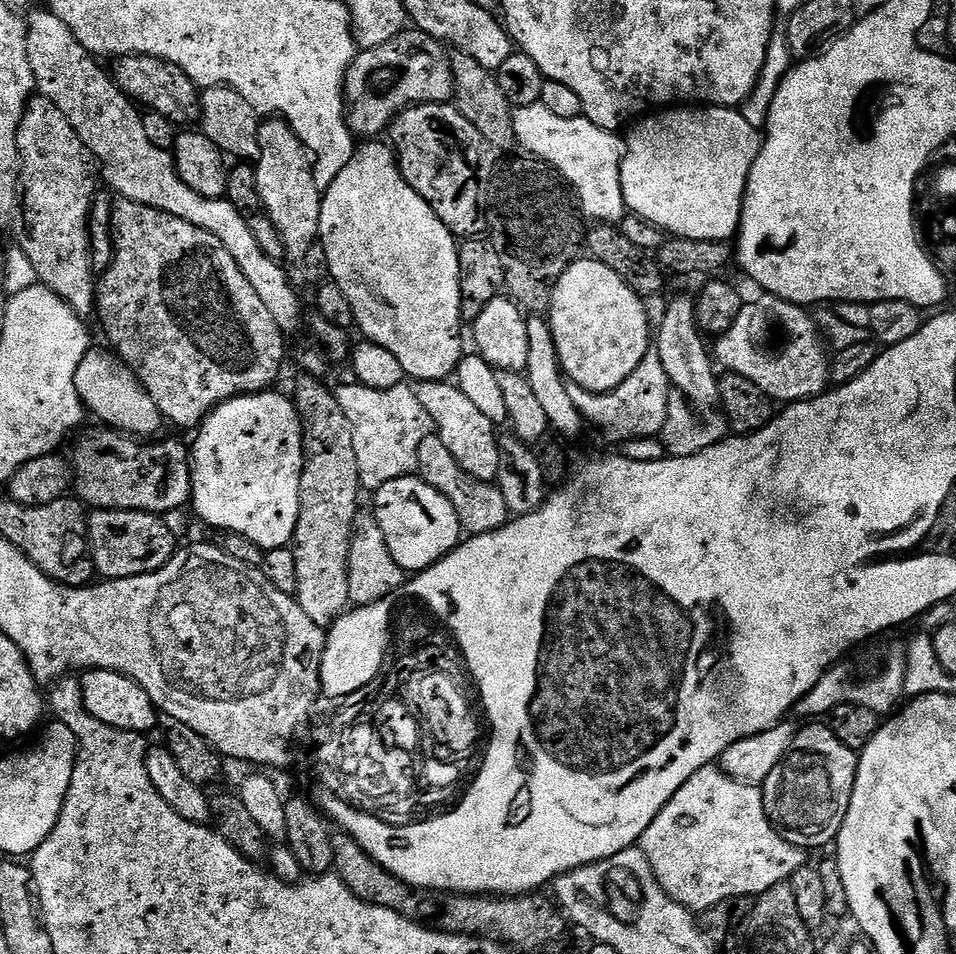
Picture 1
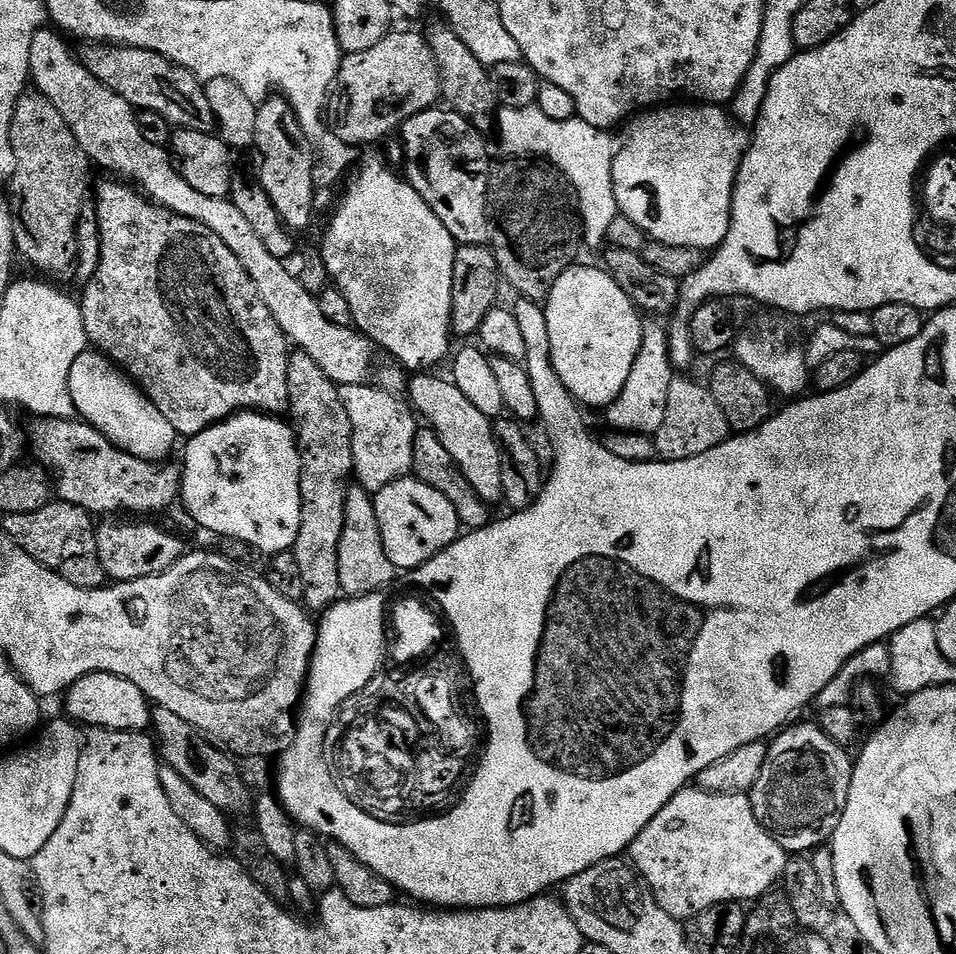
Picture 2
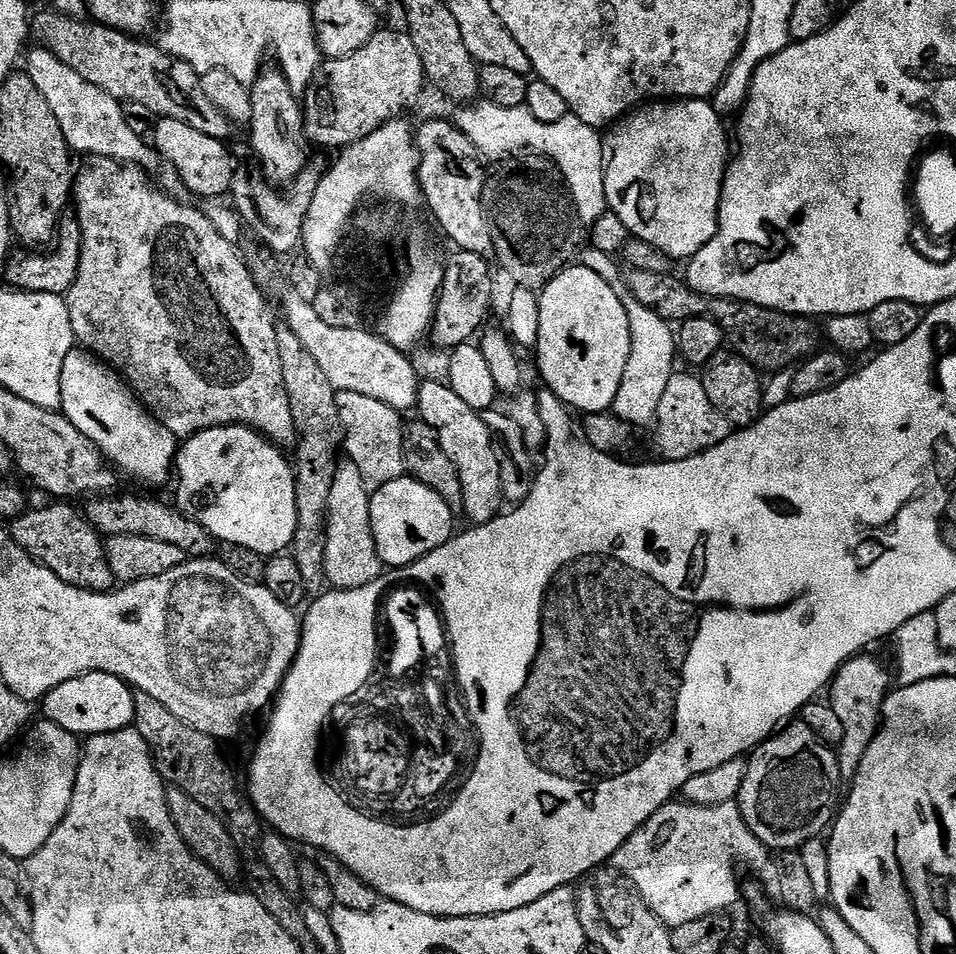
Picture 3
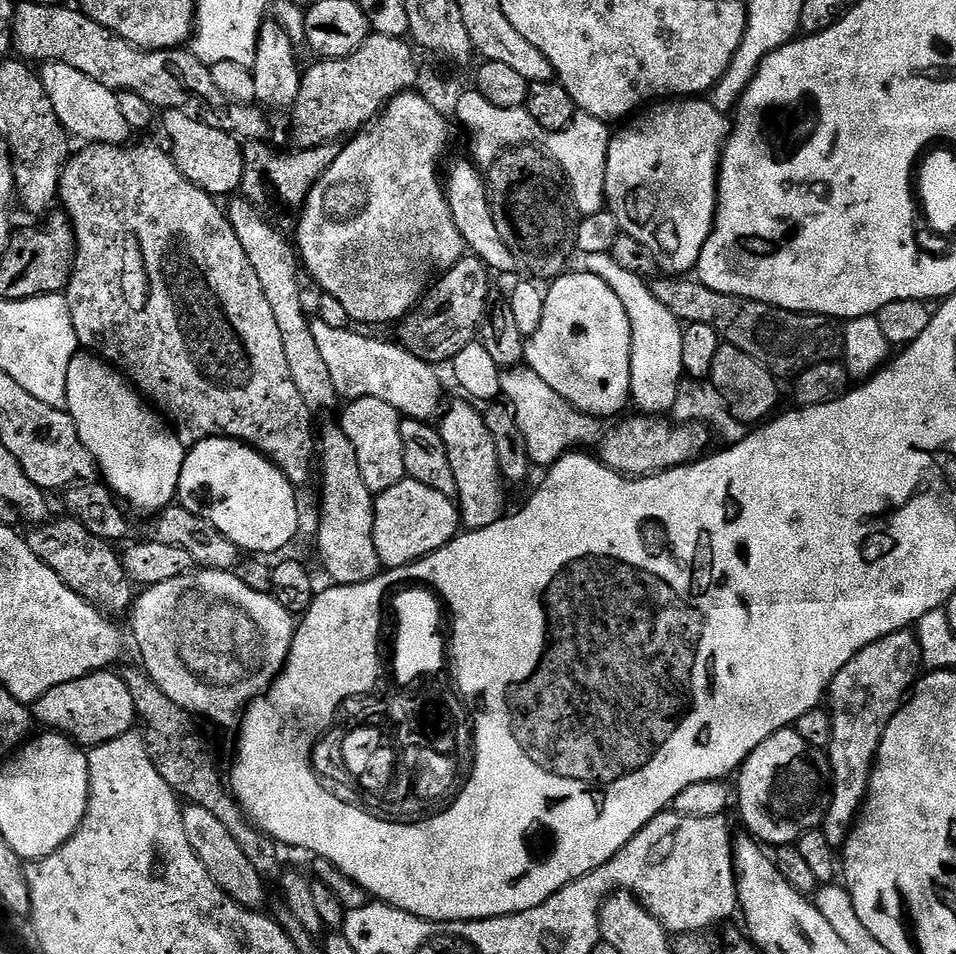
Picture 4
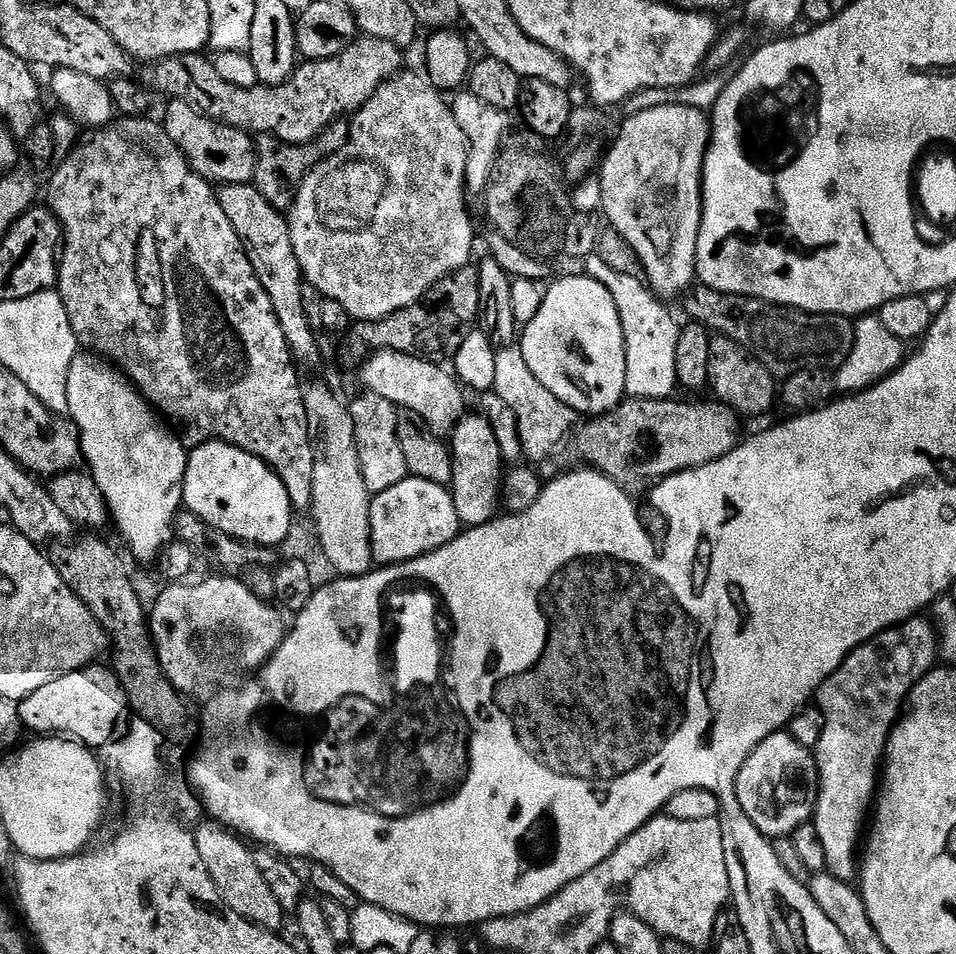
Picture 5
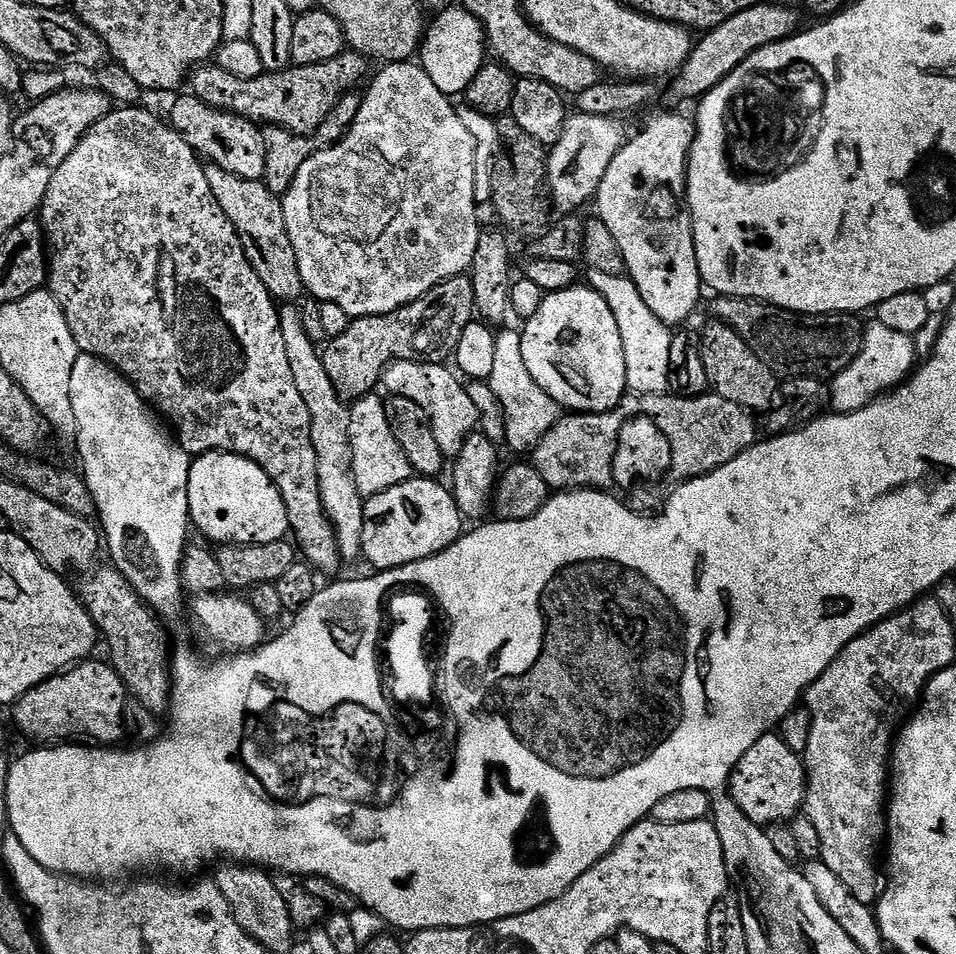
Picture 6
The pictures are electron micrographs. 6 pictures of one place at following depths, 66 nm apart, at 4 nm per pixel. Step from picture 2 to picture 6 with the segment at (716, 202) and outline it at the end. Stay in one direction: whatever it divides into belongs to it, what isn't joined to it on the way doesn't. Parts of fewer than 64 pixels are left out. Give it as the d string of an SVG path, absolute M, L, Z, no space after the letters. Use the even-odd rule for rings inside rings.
M664 112L644 124L640 133L629 135L622 150L614 154L614 162L610 162L606 170L606 178L602 178L602 186L598 186L594 197L594 205L598 218L614 234L614 242L624 255L624 267L629 280L638 286L642 298L646 298L646 306L662 318L669 326L680 326L683 320L692 316L692 311L700 304L700 267L696 257L692 216L688 213L688 155L696 140L696 126L691 119L679 116L676 112Z

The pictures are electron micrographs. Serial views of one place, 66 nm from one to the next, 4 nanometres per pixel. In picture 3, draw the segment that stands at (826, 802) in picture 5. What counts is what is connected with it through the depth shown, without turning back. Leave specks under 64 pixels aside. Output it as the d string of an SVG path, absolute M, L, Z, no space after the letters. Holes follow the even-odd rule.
M861 654L847 660L836 671L830 685L831 706L838 714L838 718L842 718L842 724L846 726L846 734L842 736L842 742L838 745L840 771L844 774L855 774L860 769L862 758L866 758L866 750L870 750L870 742L874 742L874 738L880 733L884 703L894 684L890 668L868 655L872 654Z

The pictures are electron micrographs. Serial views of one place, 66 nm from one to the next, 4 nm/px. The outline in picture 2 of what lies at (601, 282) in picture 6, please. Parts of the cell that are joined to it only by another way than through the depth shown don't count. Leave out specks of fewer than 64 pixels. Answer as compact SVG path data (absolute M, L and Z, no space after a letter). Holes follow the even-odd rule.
M644 324L642 346L638 350L638 358L634 358L630 378L626 378L626 386L620 397L606 409L609 429L617 432L655 434L662 424L666 415L667 395L674 377L674 367L668 349L668 334L665 325L660 324Z

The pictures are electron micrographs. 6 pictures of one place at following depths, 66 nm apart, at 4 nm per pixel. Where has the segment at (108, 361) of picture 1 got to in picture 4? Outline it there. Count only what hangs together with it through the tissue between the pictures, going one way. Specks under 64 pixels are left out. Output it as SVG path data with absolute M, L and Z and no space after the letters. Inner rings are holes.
M77 354L72 359L70 370L66 374L66 390L66 411L76 423L82 442L96 459L103 483L107 484L125 505L134 504L142 512L159 514L162 509L169 507L177 499L176 491L186 455L186 448L179 441L175 431L170 430L169 425L133 391L129 381L99 355Z

